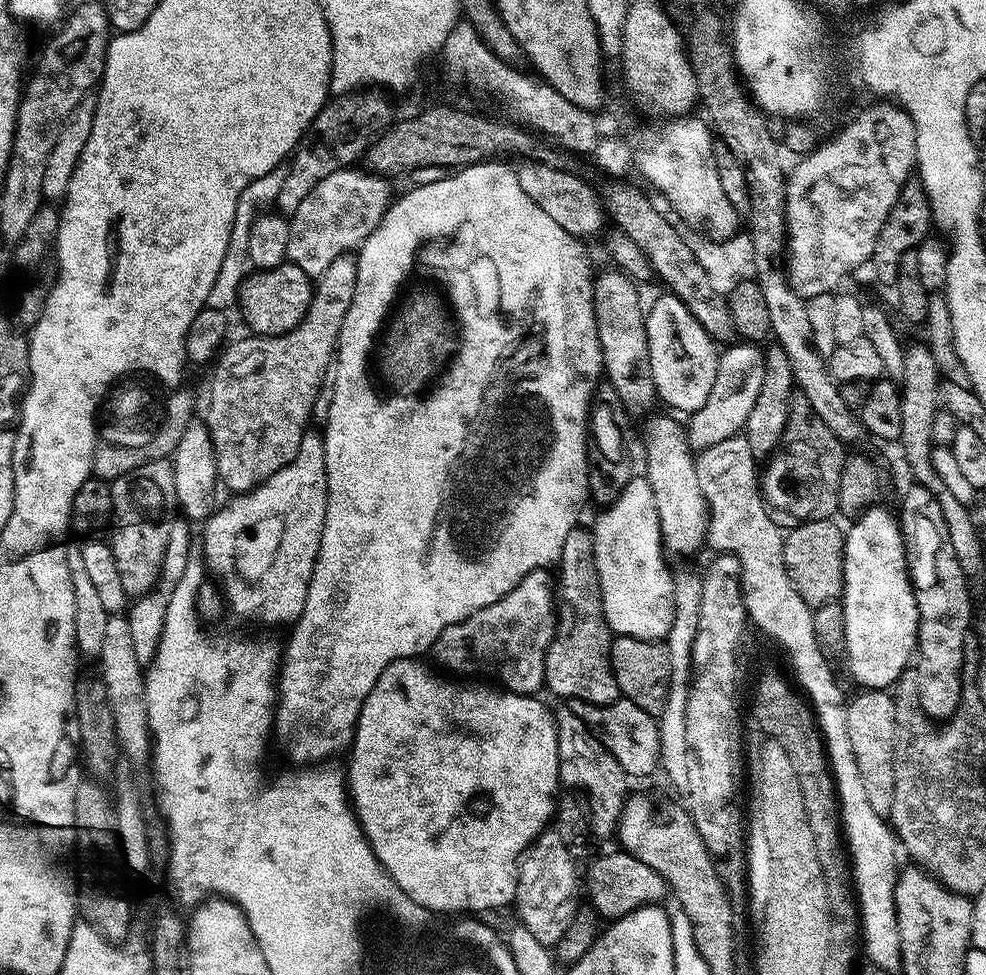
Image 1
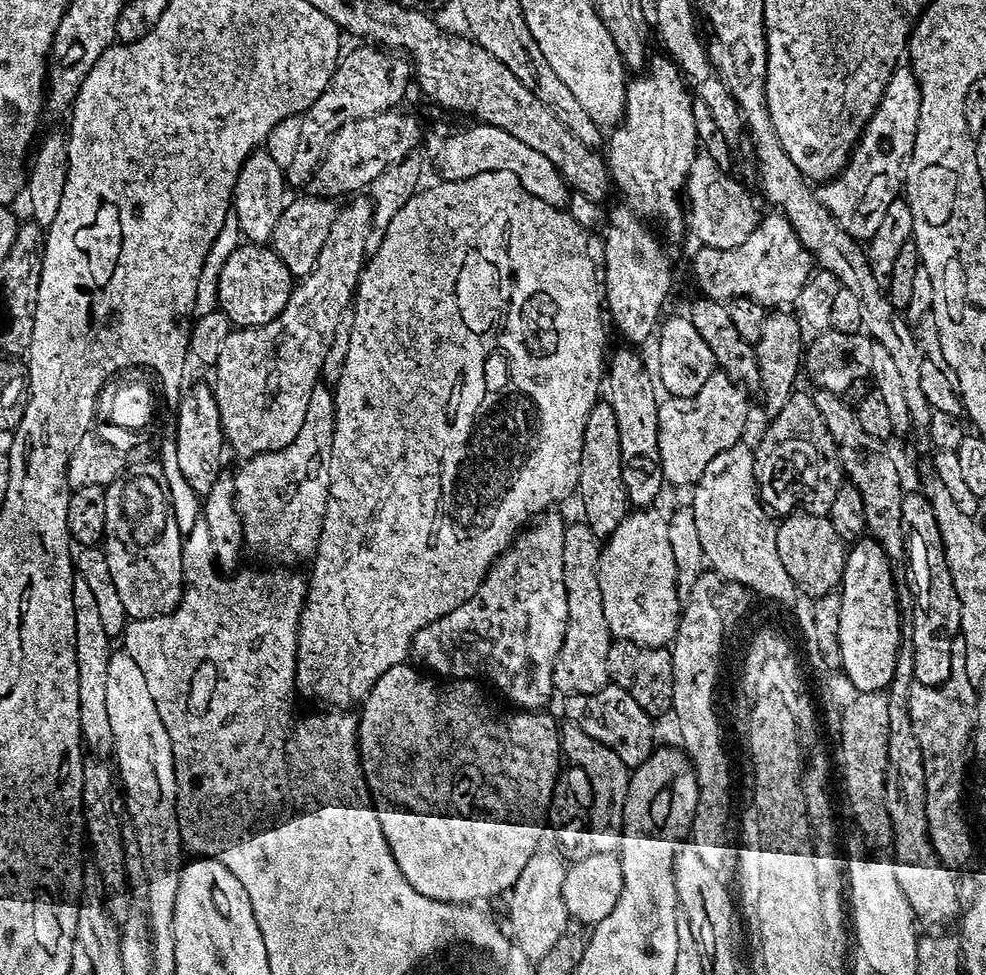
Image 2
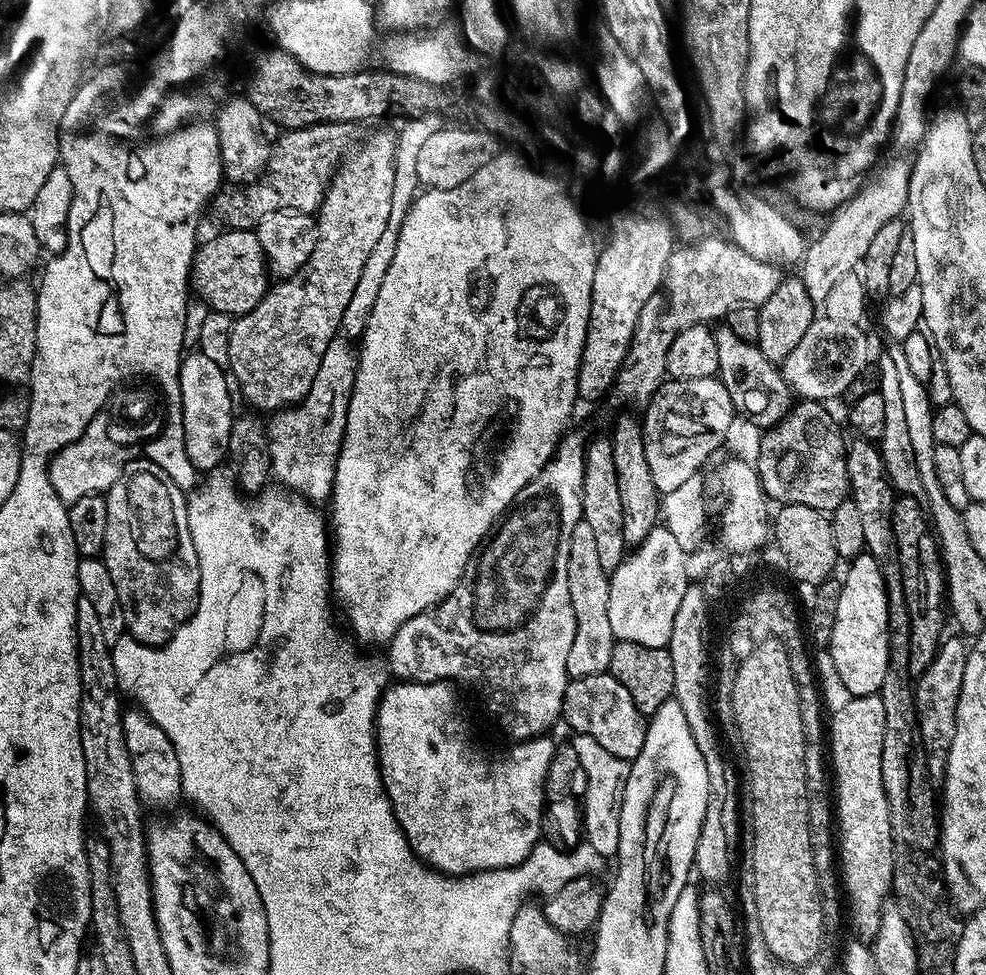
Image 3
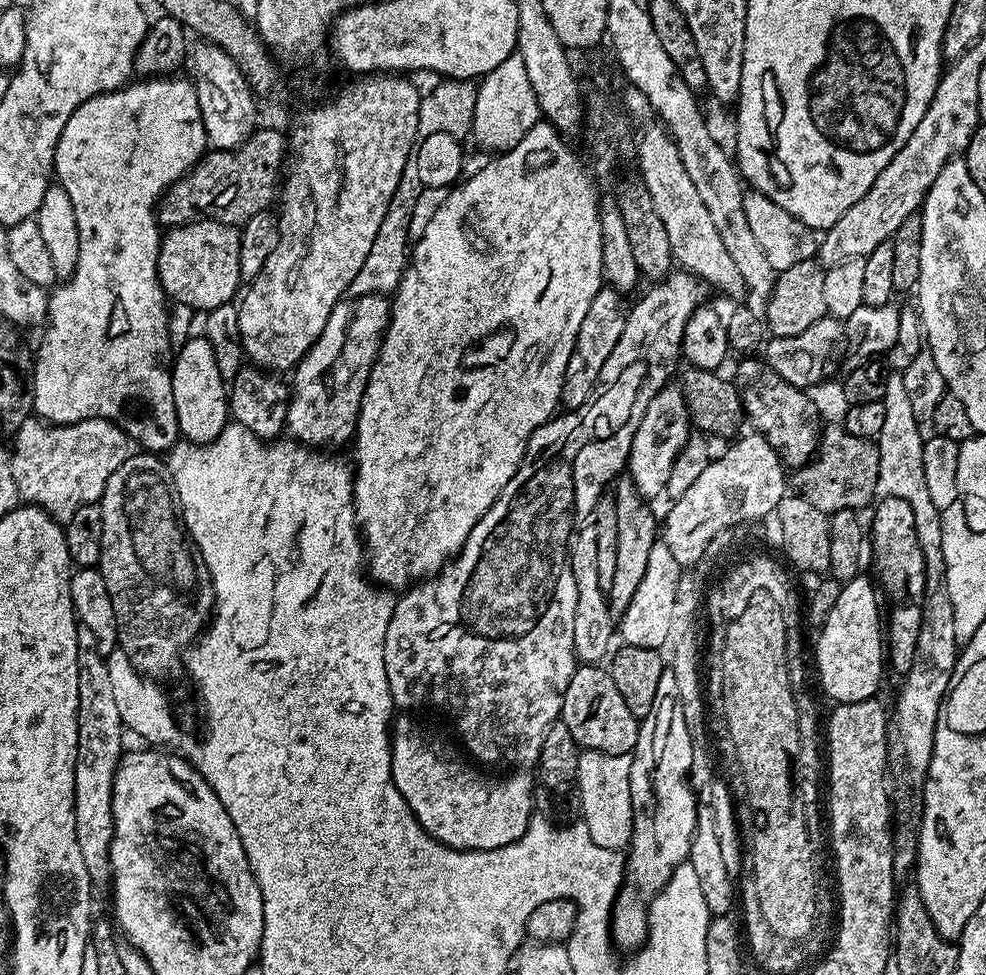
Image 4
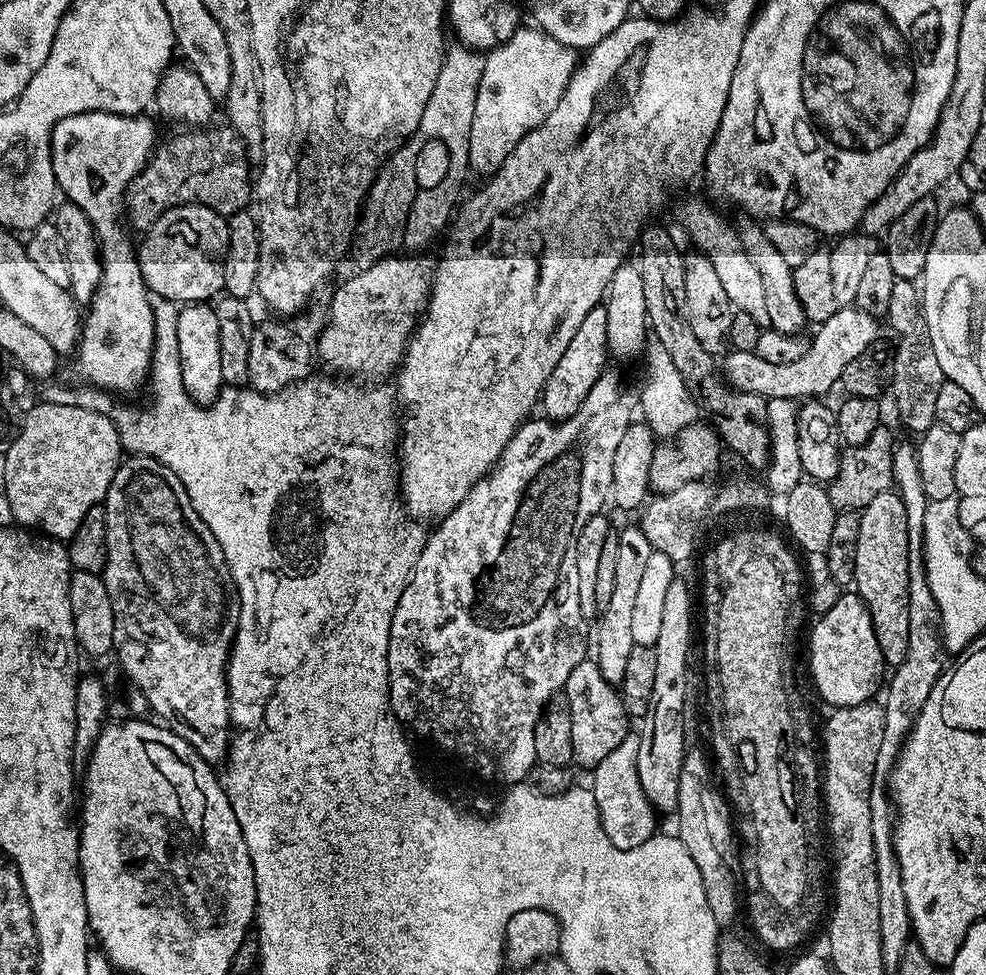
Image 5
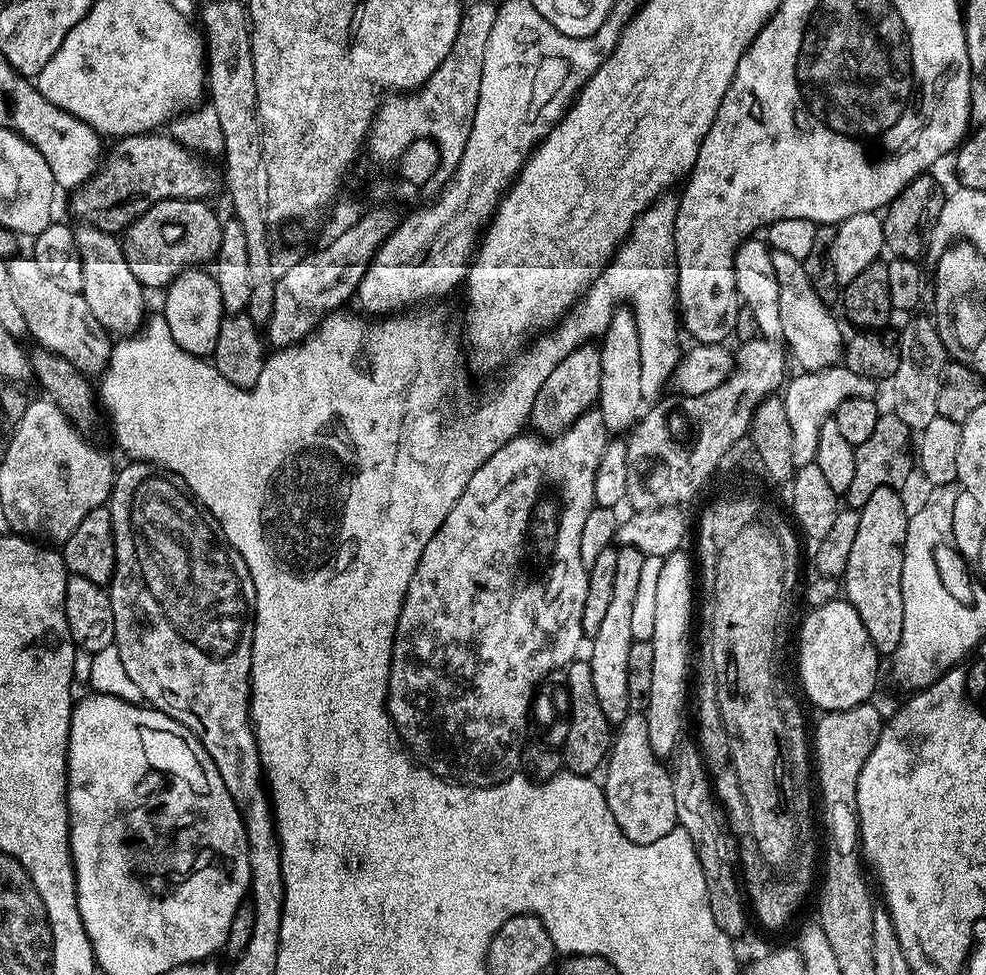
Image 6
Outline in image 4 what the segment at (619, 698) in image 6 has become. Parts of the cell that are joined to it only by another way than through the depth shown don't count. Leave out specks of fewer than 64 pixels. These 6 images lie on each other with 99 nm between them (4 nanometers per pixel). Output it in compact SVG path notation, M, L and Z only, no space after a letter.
M624 474L615 481L614 495L618 506L618 554L614 569L614 582L610 582L608 609L614 618L623 616L634 590L642 583L642 574L646 574L646 565L650 563L650 550L658 543L658 516L652 513L653 505L645 500L643 494L634 486L631 476Z

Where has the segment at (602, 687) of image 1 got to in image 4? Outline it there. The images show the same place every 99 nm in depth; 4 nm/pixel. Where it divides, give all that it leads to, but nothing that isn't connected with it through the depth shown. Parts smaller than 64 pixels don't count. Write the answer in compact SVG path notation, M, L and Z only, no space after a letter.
M591 522L575 529L568 546L568 561L570 570L574 574L574 586L578 590L578 602L574 614L574 650L577 661L592 666L609 655L614 640L614 617L608 609L608 597L598 583L598 538L594 535Z

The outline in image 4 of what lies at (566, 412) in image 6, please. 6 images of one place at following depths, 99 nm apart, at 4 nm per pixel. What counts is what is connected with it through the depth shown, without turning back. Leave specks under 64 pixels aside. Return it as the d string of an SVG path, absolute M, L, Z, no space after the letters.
M611 286L601 287L600 292L594 294L594 302L590 302L590 310L586 310L586 318L582 318L582 326L578 326L578 338L574 342L574 354L570 354L570 362L566 365L566 378L562 382L562 394L560 395L561 405L565 409L577 408L592 399L596 390L596 383L598 383L598 374L602 374L602 366L606 363L606 358L610 358L610 353L614 350L618 338L622 338L626 304L620 300L623 300L621 293Z

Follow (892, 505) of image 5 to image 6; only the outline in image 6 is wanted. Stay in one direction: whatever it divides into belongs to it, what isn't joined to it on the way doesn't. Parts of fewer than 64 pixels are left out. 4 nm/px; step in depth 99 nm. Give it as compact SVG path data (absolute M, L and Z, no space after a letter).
M879 488L870 494L866 506L859 509L860 521L858 534L854 537L854 546L850 549L850 558L846 561L846 568L842 577L842 596L848 604L858 612L862 618L862 626L866 626L866 634L870 634L872 643L877 646L895 646L902 634L902 558L904 557L904 543L908 529L909 509L904 509L901 493L894 488Z

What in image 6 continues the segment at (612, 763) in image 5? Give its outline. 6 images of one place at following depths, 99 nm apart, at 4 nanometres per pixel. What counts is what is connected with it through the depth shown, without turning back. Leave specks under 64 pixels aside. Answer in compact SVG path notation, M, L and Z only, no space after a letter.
M636 710L629 711L628 717L620 721L618 731L620 733L617 736L615 733L614 736L614 756L616 752L616 760L620 763L620 772L624 775L624 792L628 797L625 798L620 812L618 808L615 813L616 822L620 826L620 831L624 834L625 840L634 844L653 844L658 842L658 838L670 834L678 826L676 819L676 786L669 769L667 767L664 769L660 765L663 763L658 759L656 753L652 751L648 722L641 713L639 716Z

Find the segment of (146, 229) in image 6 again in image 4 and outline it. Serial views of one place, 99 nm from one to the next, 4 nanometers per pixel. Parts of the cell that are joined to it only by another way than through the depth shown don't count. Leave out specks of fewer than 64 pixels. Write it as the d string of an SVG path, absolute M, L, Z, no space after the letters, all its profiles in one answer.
M203 218L169 227L160 242L158 274L164 295L169 301L177 300L188 308L197 308L200 314L233 303L242 288L240 228L235 224Z

